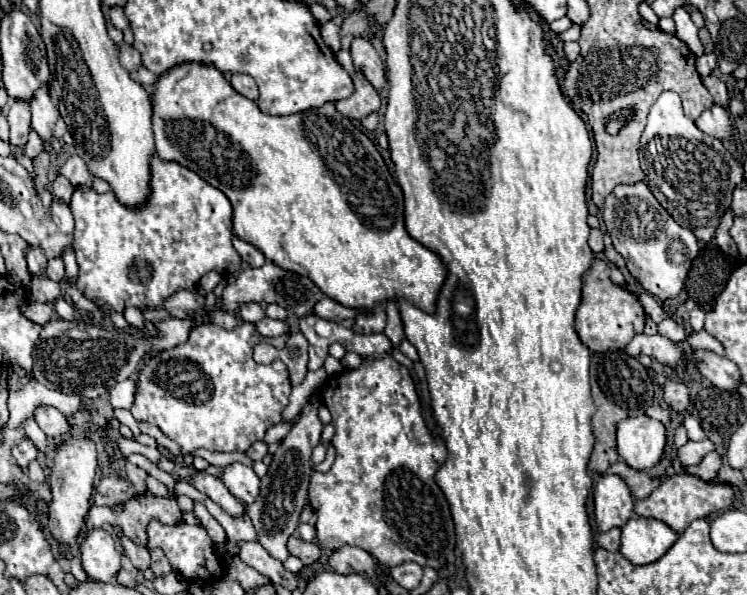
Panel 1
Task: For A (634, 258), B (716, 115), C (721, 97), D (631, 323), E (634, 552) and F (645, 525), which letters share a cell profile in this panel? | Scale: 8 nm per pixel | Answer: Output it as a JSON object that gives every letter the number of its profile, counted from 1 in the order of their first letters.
{"A":1,"B":2,"C":3,"D":4,"E":5,"F":5}

